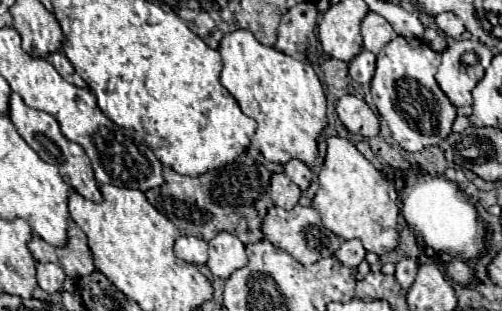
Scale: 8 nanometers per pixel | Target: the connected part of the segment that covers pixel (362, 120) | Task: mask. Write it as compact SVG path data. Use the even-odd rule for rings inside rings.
M345 95L337 101L337 115L341 123L355 135L363 137L375 137L379 133L379 119L371 111L371 107L355 97L355 95Z

